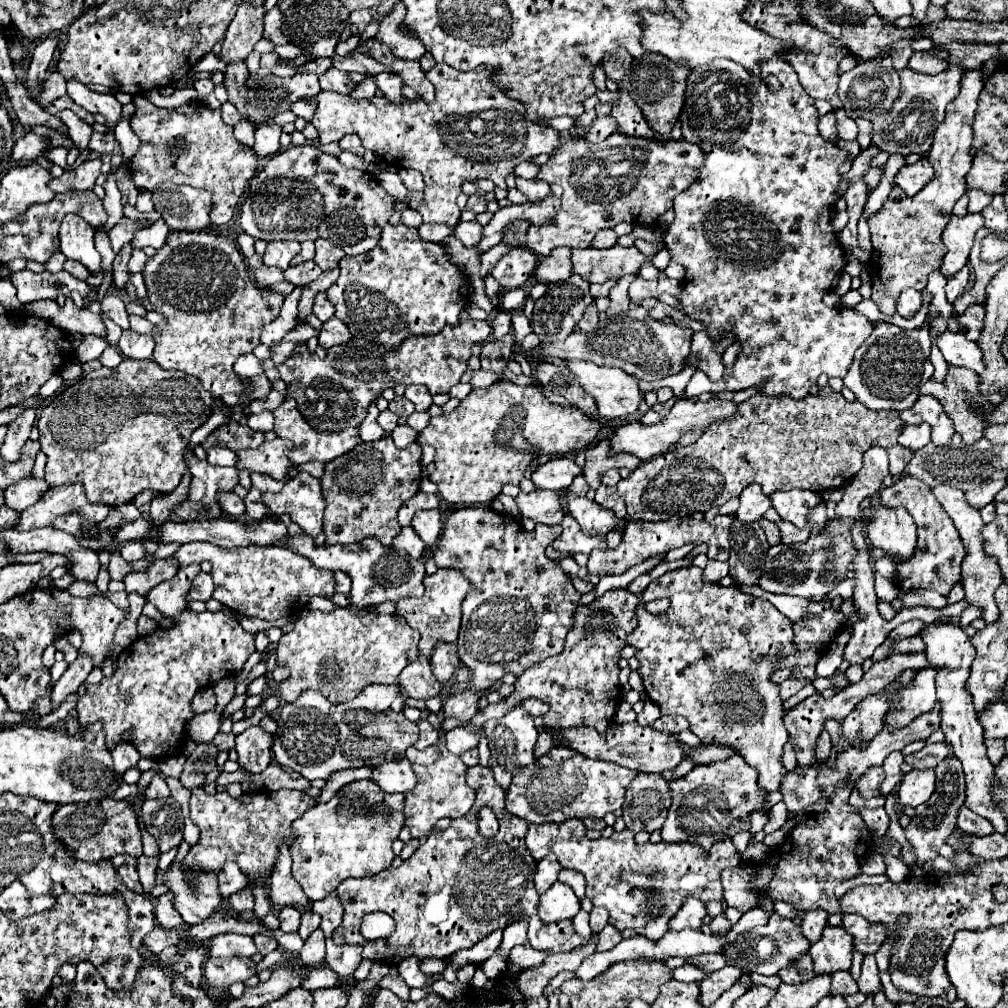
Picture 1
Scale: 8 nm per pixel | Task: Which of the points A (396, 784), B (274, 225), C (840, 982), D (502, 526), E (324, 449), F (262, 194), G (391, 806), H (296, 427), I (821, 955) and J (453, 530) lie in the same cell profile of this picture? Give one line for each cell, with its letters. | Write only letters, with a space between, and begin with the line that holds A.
A
B F
C
D J
E H
G
I

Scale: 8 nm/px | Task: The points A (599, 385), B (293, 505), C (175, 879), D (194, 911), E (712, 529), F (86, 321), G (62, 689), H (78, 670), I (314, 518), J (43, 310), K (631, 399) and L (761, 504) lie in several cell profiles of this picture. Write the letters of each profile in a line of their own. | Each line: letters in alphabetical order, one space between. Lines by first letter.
A K
B I
C D
E
F J
G H
L

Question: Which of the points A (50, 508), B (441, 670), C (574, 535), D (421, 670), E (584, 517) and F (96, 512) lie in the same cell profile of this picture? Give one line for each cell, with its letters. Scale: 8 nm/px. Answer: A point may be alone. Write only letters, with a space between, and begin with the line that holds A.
A F
B
C
D
E

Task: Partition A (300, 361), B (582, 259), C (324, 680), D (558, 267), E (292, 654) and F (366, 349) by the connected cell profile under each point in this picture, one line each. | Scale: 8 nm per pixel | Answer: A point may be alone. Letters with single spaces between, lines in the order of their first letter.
A F
B
C E
D

